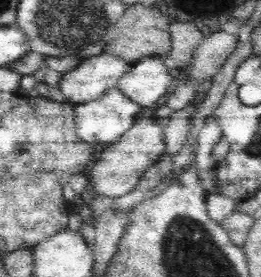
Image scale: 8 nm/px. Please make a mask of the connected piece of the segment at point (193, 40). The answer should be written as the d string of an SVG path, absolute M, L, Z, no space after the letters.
M172 21L169 25L172 45L164 55L165 65L169 71L176 73L194 58L196 48L204 40L202 32L192 23Z

